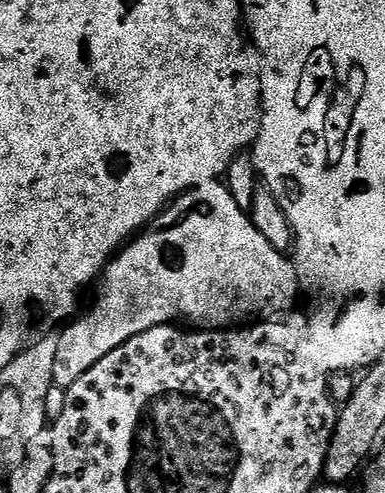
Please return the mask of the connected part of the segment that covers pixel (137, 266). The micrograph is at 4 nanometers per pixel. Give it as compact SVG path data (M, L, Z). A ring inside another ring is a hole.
M219 179L205 180L197 183L195 188L189 188L188 191L177 196L163 212L158 213L153 218L151 224L143 232L129 240L109 260L103 272L100 273L95 288L96 301L93 302L92 309L73 328L66 329L58 337L58 354L55 355L53 376L53 382L57 389L67 390L70 386L74 386L74 382L78 382L78 378L82 378L82 374L86 374L86 370L90 370L90 366L102 362L102 358L106 358L106 354L110 354L110 350L118 350L118 346L122 346L127 340L134 338L138 334L142 334L146 330L154 330L163 324L175 325L180 320L193 320L196 323L193 325L203 325L208 330L228 330L233 326L243 325L247 321L244 320L247 316L256 316L252 318L275 317L272 316L275 312L284 312L287 308L294 307L296 304L296 295L301 295L302 292L300 277L296 274L295 263L285 253L274 250L274 246L270 246L270 242L266 242L266 238L262 238L262 234L258 234L258 226L254 226L251 215L249 215L245 208L238 206L238 202L234 202L227 183L221 182Z

